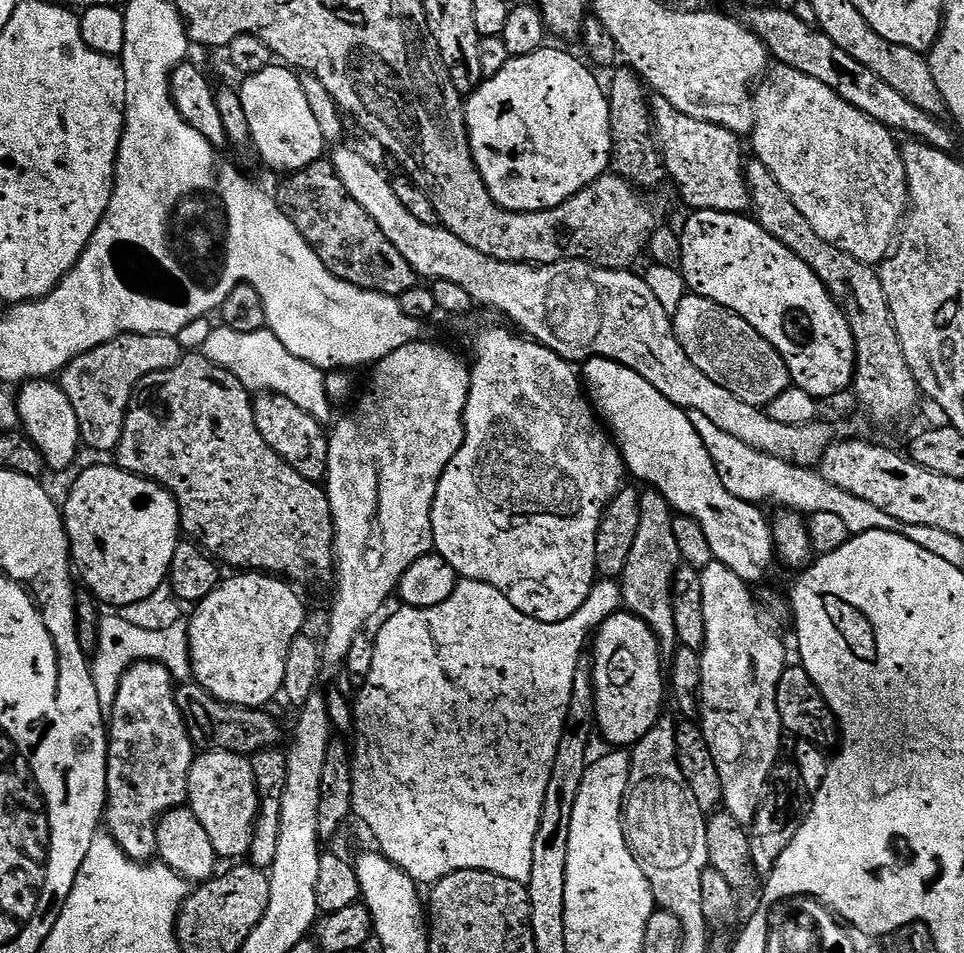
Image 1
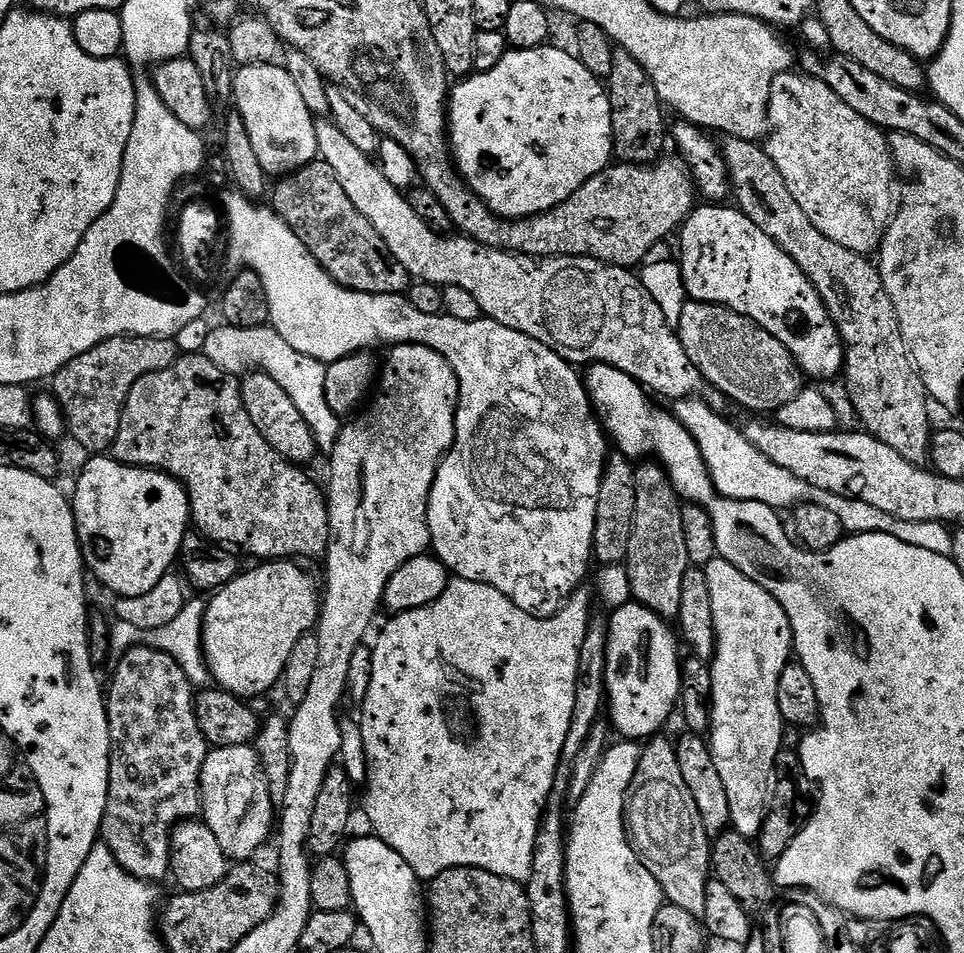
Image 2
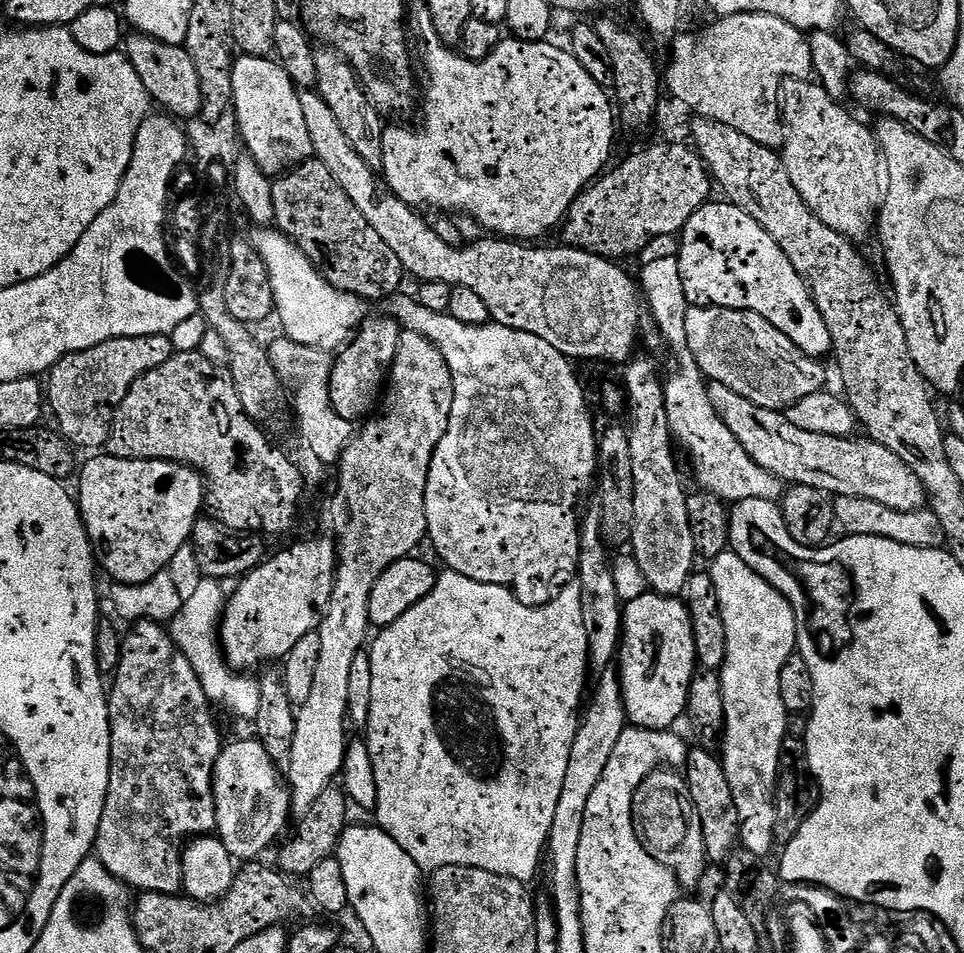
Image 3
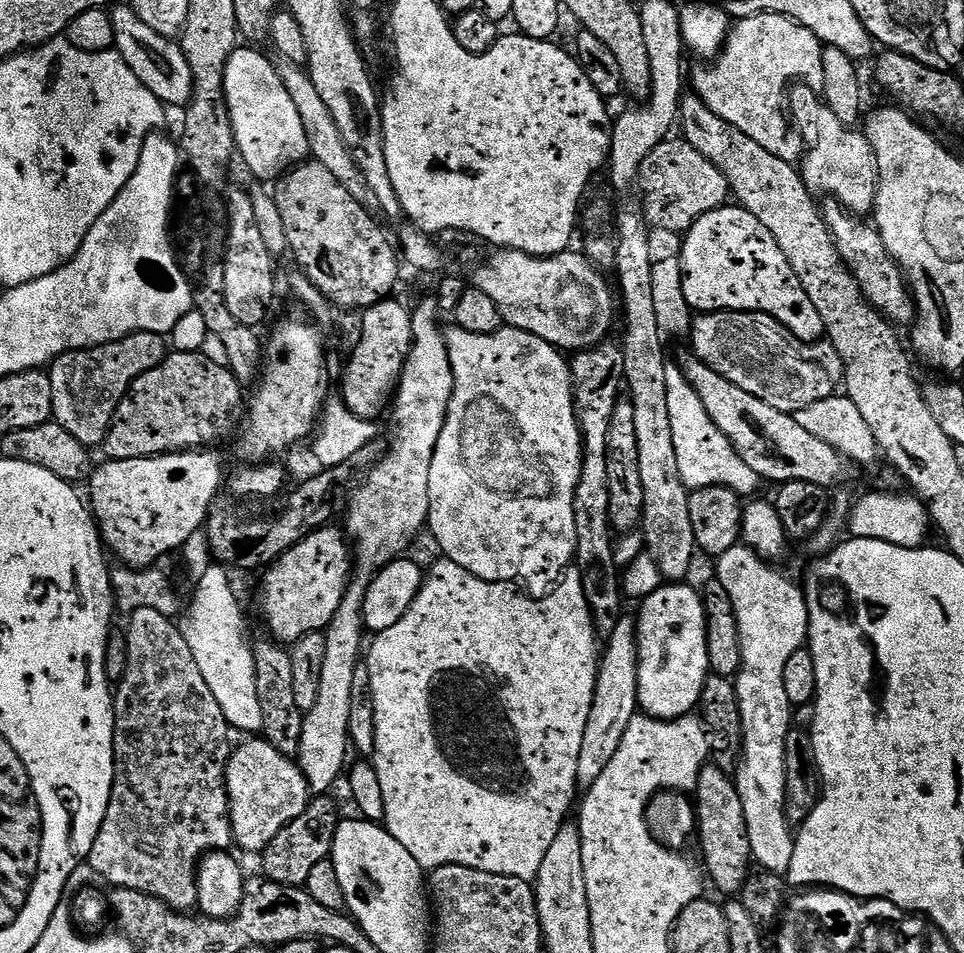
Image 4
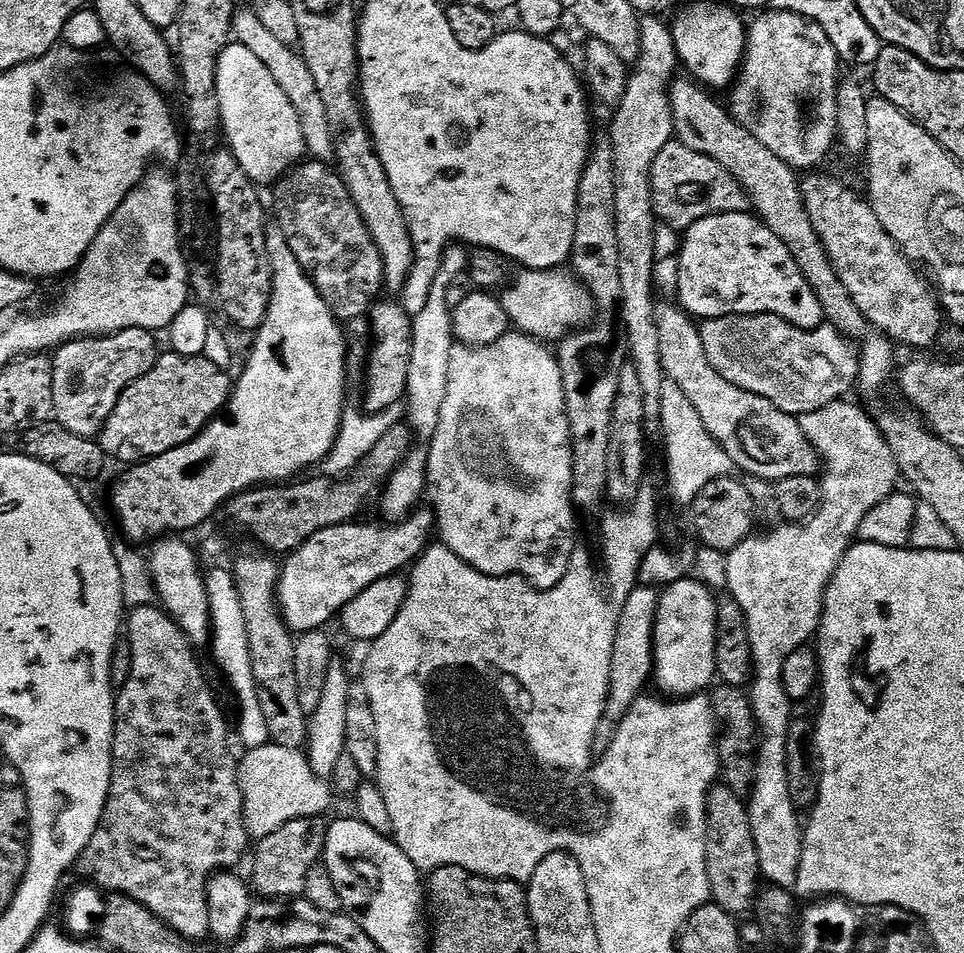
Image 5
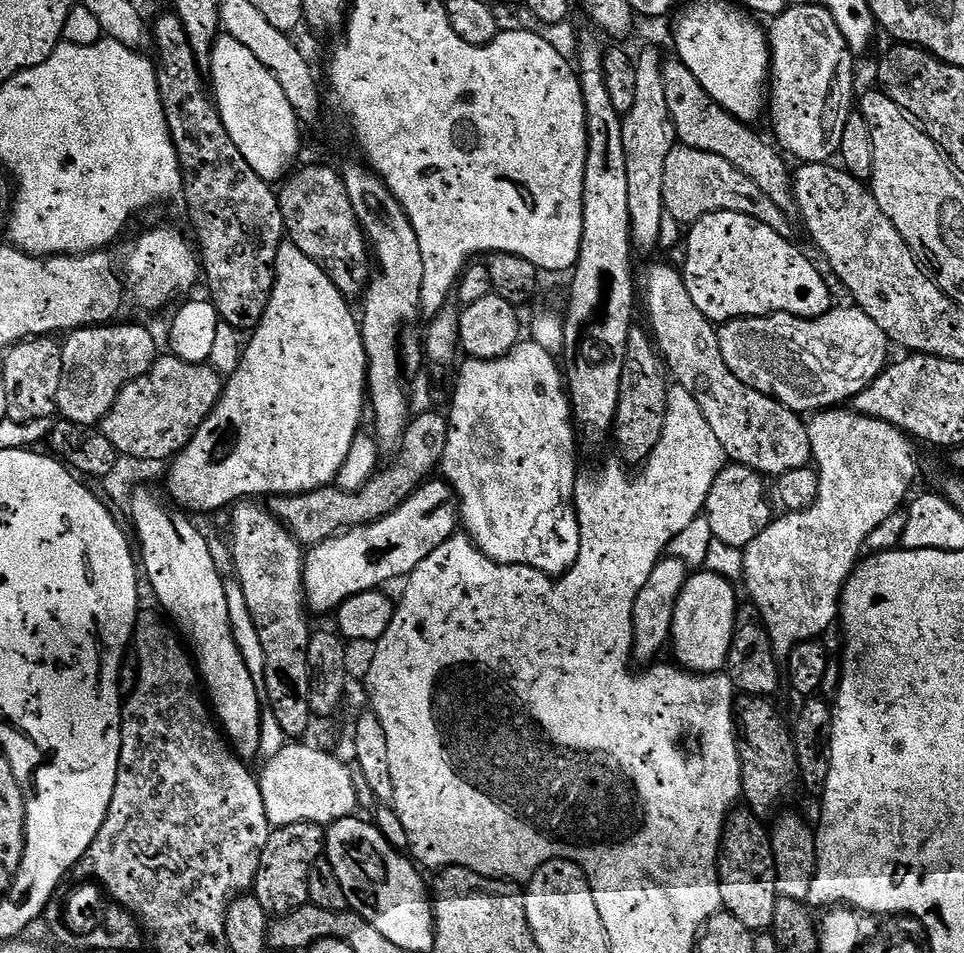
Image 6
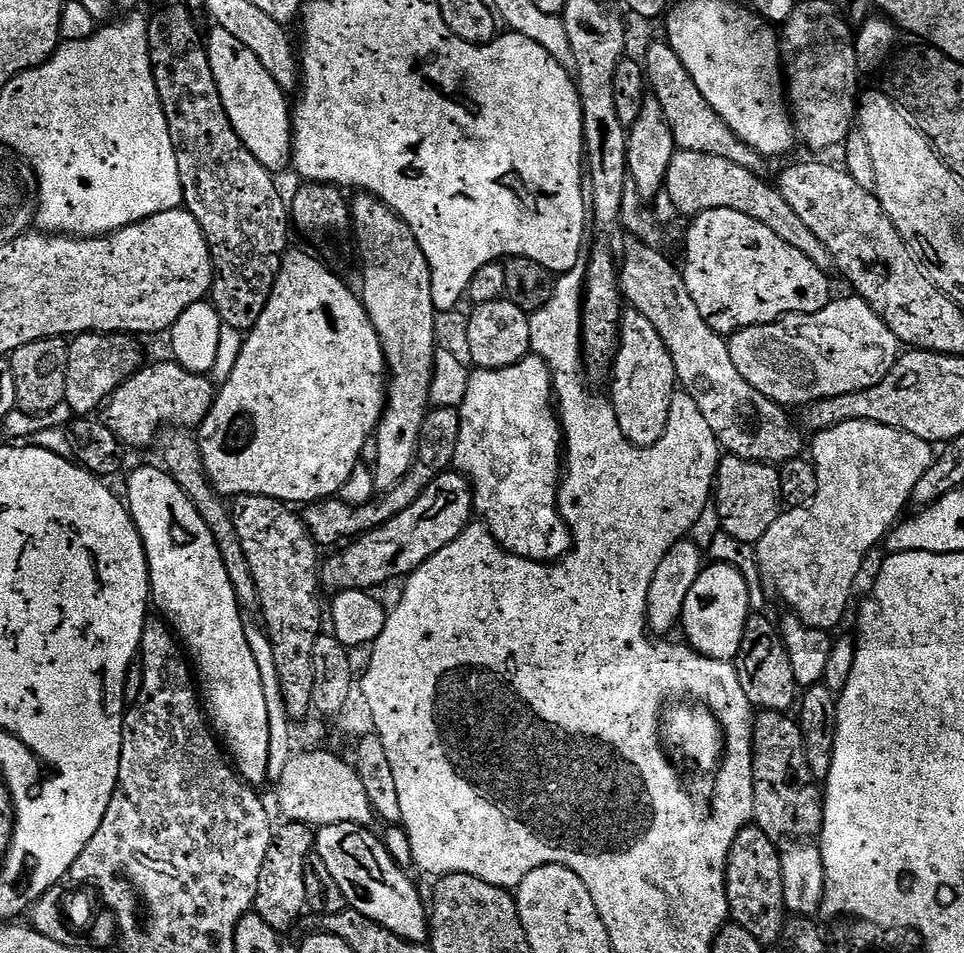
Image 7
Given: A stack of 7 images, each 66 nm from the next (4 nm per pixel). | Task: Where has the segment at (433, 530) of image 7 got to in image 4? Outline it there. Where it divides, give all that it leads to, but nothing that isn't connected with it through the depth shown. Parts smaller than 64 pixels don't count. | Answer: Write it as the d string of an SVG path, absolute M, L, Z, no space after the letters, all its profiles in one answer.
M325 526L311 532L302 542L298 542L286 554L282 554L273 564L267 565L263 573L264 581L260 584L260 612L268 623L271 639L291 646L307 634L307 632L324 632L334 618L338 606L342 606L342 598L346 594L350 577L354 572L354 552L346 539L345 533L336 526Z

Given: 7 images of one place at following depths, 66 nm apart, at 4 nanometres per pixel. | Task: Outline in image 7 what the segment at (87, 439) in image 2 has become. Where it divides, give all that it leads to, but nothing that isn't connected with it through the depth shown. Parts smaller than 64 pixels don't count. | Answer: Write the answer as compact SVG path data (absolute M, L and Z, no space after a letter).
M81 332L68 345L64 402L77 417L99 413L106 401L145 363L144 352L135 335L122 332Z

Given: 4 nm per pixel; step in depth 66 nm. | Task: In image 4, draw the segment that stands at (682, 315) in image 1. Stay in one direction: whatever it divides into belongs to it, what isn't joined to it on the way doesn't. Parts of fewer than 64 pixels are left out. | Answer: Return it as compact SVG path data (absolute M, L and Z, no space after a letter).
M705 312L697 315L692 322L691 340L691 351L702 362L706 362L706 366L722 374L726 382L734 382L738 390L746 390L746 394L762 398L762 402L766 402L766 406L774 406L774 410L793 414L798 410L806 410L806 406L822 402L822 398L837 395L844 382L842 358L838 358L838 350L834 350L827 339L821 338L815 342L799 340L765 312Z

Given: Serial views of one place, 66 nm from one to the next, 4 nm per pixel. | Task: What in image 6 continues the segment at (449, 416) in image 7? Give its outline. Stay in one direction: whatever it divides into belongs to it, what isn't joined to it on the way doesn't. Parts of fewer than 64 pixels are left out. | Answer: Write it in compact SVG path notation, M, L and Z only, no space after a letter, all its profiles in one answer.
M433 410L413 416L399 442L398 451L389 459L393 460L373 473L358 491L343 492L340 488L329 486L293 496L273 496L267 501L266 507L302 546L321 544L349 528L373 524L386 518L386 514L398 510L398 506L402 506L425 483L426 478L439 469L447 437L448 418L443 411Z

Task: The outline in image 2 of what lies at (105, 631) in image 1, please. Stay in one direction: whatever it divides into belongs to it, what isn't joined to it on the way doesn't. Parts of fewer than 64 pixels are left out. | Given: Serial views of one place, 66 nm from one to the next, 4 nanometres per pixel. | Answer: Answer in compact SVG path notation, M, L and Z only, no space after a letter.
M189 599L184 609L174 622L156 630L138 629L129 623L117 619L115 625L108 632L108 644L116 651L116 654L129 652L131 648L145 647L162 650L162 654L170 654L182 666L186 678L192 683L193 689L203 690L213 683L212 672L204 657L204 609L206 607L203 599Z

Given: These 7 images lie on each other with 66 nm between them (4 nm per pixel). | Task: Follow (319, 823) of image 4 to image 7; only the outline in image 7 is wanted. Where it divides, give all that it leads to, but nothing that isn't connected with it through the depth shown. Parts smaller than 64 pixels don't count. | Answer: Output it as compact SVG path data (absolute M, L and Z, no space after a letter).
M284 822L281 825L272 833L270 850L266 850L266 862L262 862L262 874L258 874L254 911L260 915L262 922L266 922L266 926L284 934L300 915L305 915L308 907L304 870L308 857L313 855L316 847L316 832L306 824Z

